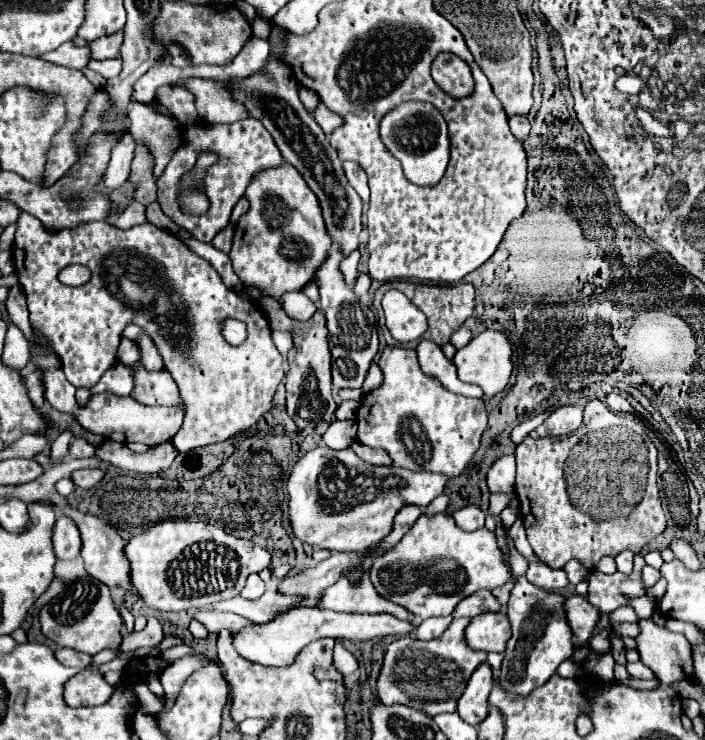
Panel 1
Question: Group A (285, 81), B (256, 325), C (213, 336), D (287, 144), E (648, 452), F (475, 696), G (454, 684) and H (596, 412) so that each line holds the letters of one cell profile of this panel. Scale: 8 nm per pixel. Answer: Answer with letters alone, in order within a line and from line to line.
A D
B C
E H
F
G

